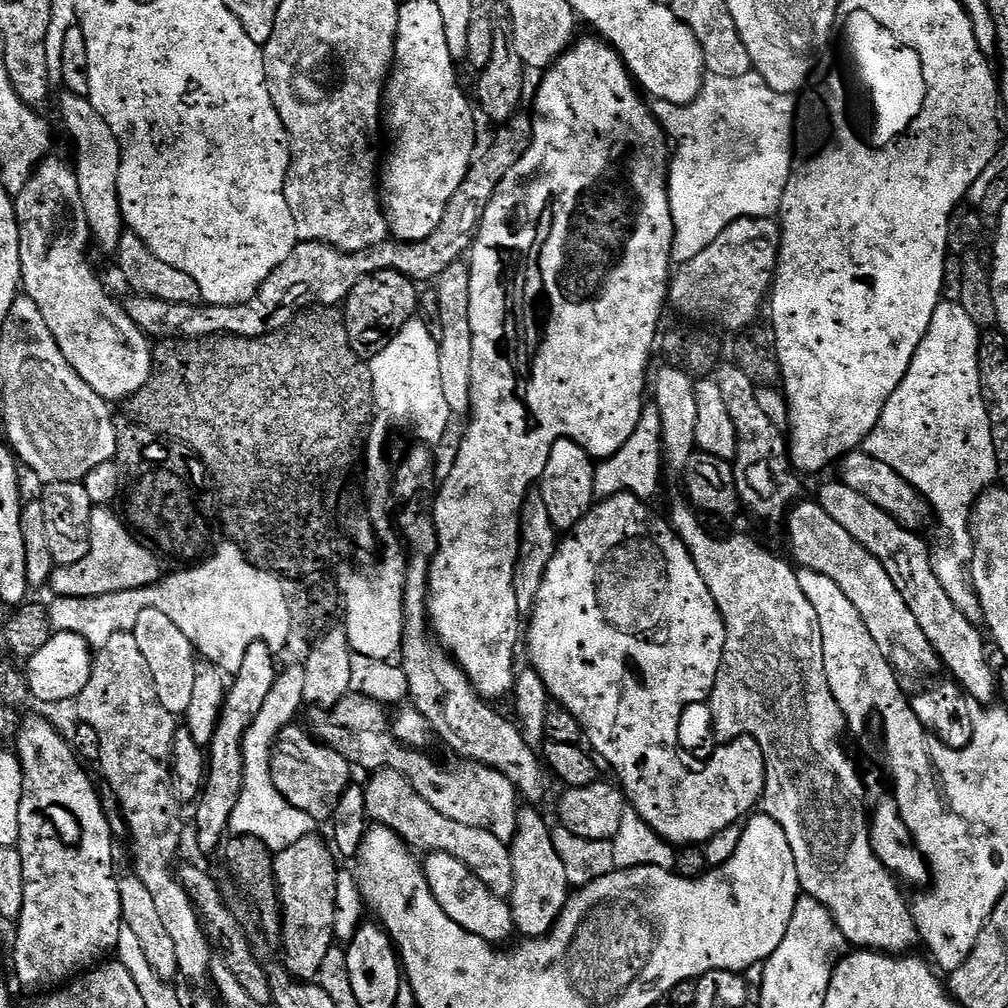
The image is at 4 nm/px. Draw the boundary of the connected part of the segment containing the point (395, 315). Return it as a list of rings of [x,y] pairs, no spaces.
[[[373,272],[352,287],[346,301],[348,329],[361,345],[376,343],[380,346],[410,321],[417,319],[420,308],[420,292],[417,281],[397,272]]]

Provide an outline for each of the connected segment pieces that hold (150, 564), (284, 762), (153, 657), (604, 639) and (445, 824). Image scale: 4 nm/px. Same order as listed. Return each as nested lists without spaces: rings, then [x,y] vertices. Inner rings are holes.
[[[108,520],[104,524],[104,533],[97,535],[92,542],[92,548],[80,562],[74,565],[57,567],[52,576],[53,593],[56,596],[70,598],[90,598],[102,594],[114,594],[122,590],[145,588],[161,579],[160,564],[156,556],[148,548],[143,548],[127,527]]]
[[[289,726],[280,731],[276,738],[274,751],[272,753],[272,776],[278,790],[289,801],[293,801],[298,810],[304,811],[312,816],[313,821],[326,821],[335,813],[339,806],[340,799],[353,783],[352,771],[353,765],[348,762],[347,758],[341,752],[329,748],[327,744],[321,742],[311,731],[303,732],[297,726]]]
[[[145,610],[138,618],[138,626],[134,631],[138,644],[142,646],[142,654],[146,654],[146,662],[152,671],[162,706],[166,706],[170,713],[184,714],[194,696],[198,673],[195,643],[182,631],[176,620],[162,610]]]
[[[619,492],[616,496],[601,499],[574,529],[574,534],[568,541],[561,543],[555,555],[545,570],[544,581],[538,593],[534,607],[530,612],[532,629],[527,629],[528,656],[532,659],[531,667],[539,672],[549,693],[561,700],[563,707],[571,712],[585,729],[596,732],[596,740],[600,743],[600,752],[616,767],[620,775],[619,783],[623,791],[636,803],[635,811],[648,821],[660,836],[670,844],[707,845],[715,835],[726,830],[731,824],[740,824],[753,811],[752,807],[760,800],[764,792],[764,779],[769,779],[770,768],[766,763],[766,753],[762,745],[755,738],[739,738],[732,743],[725,743],[713,751],[716,760],[704,768],[704,764],[696,761],[695,755],[680,745],[680,719],[684,711],[701,703],[712,692],[716,685],[716,676],[724,665],[724,654],[728,640],[728,625],[716,604],[712,594],[712,587],[704,579],[704,574],[697,566],[694,558],[689,554],[688,547],[676,535],[676,529],[667,519],[655,516],[647,508],[645,501],[631,492]]]
[[[385,768],[373,775],[374,784],[370,786],[369,805],[373,815],[383,827],[392,828],[415,849],[426,848],[428,852],[446,852],[454,854],[470,866],[472,872],[486,883],[488,889],[499,897],[511,897],[515,884],[515,870],[511,847],[507,841],[498,838],[481,827],[466,826],[446,818],[440,811],[434,810],[425,797],[413,787],[408,776],[402,771]]]

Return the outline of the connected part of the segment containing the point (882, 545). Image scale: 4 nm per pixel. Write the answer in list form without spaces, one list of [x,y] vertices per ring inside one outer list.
[[[843,482],[837,484],[828,484],[821,490],[818,496],[819,503],[824,505],[824,509],[832,515],[834,519],[844,529],[859,541],[864,548],[869,548],[871,552],[881,558],[889,558],[891,567],[894,569],[895,575],[898,577],[899,583],[902,585],[903,591],[906,593],[914,614],[920,622],[921,630],[929,636],[931,640],[935,640],[939,645],[939,650],[943,656],[946,656],[948,662],[955,668],[958,676],[957,681],[961,688],[969,696],[972,696],[978,703],[988,706],[997,699],[998,696],[998,677],[992,673],[992,668],[988,665],[988,652],[984,649],[984,636],[968,621],[968,616],[952,601],[950,593],[944,589],[944,584],[940,581],[940,576],[936,573],[936,568],[932,565],[932,556],[928,553],[928,548],[915,536],[911,527],[905,526],[891,513],[884,508],[879,508],[874,502],[870,502],[870,498],[866,498],[858,490],[854,490],[850,485]]]

